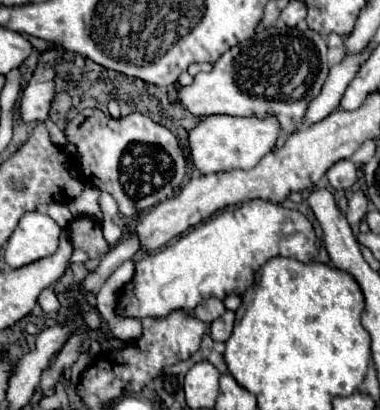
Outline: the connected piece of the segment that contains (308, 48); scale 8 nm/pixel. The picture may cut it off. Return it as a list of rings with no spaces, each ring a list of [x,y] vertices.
[[[259,27],[255,37],[225,51],[213,63],[209,73],[197,73],[191,85],[181,87],[173,103],[179,103],[195,117],[275,115],[281,121],[283,131],[293,133],[301,127],[305,105],[317,97],[327,73],[327,45],[319,33],[313,33],[311,29],[299,31],[289,27]]]

